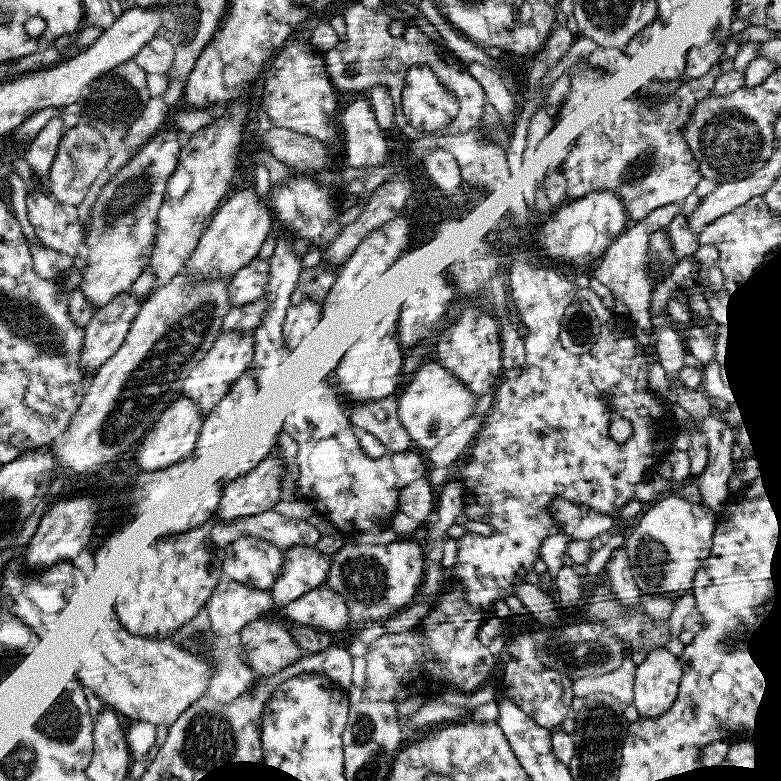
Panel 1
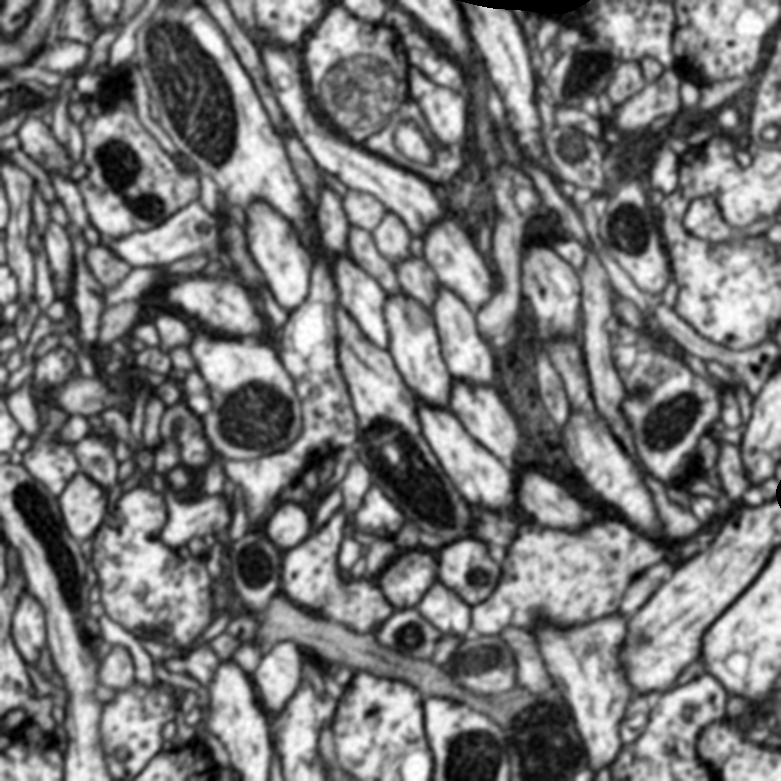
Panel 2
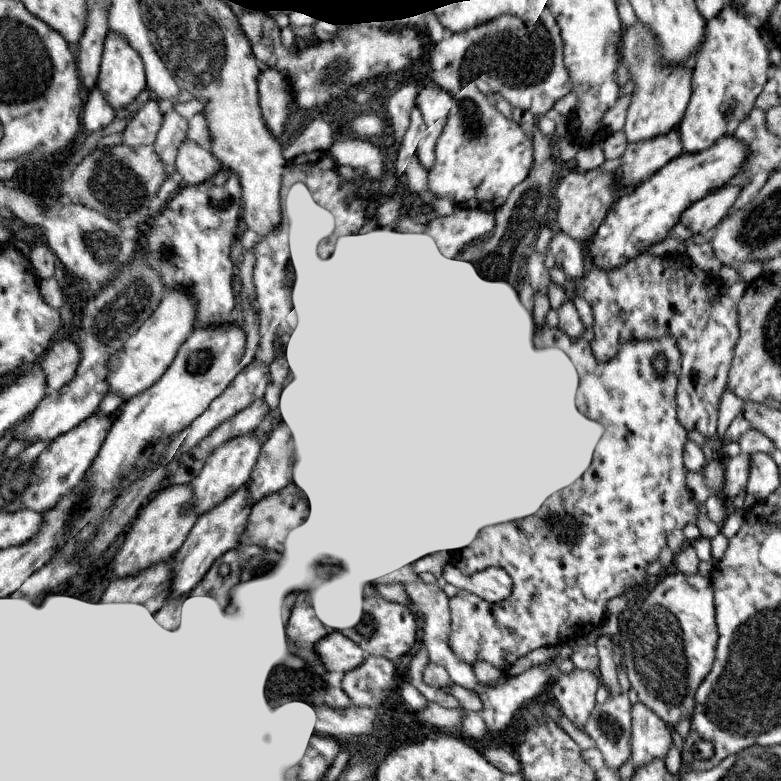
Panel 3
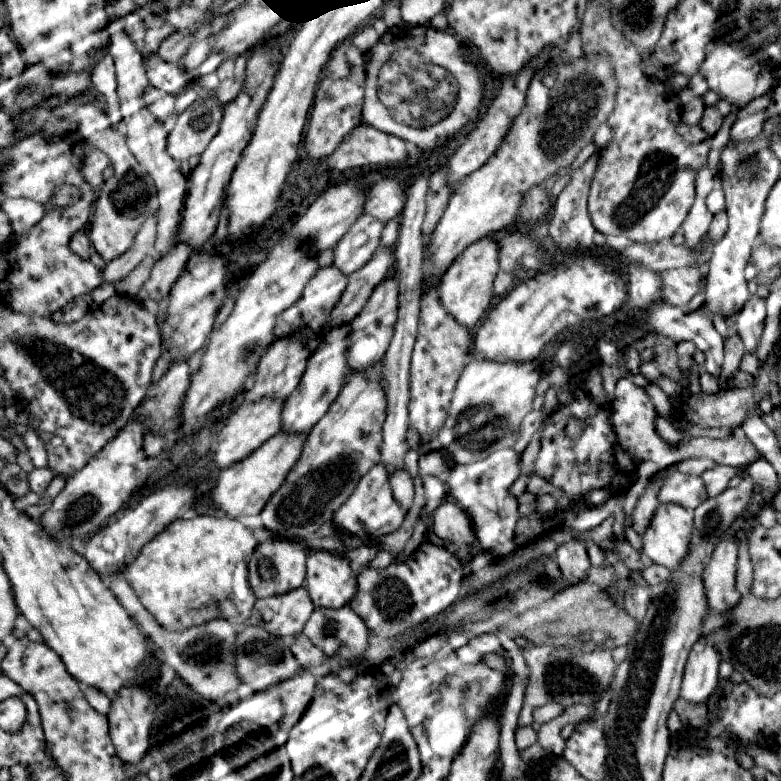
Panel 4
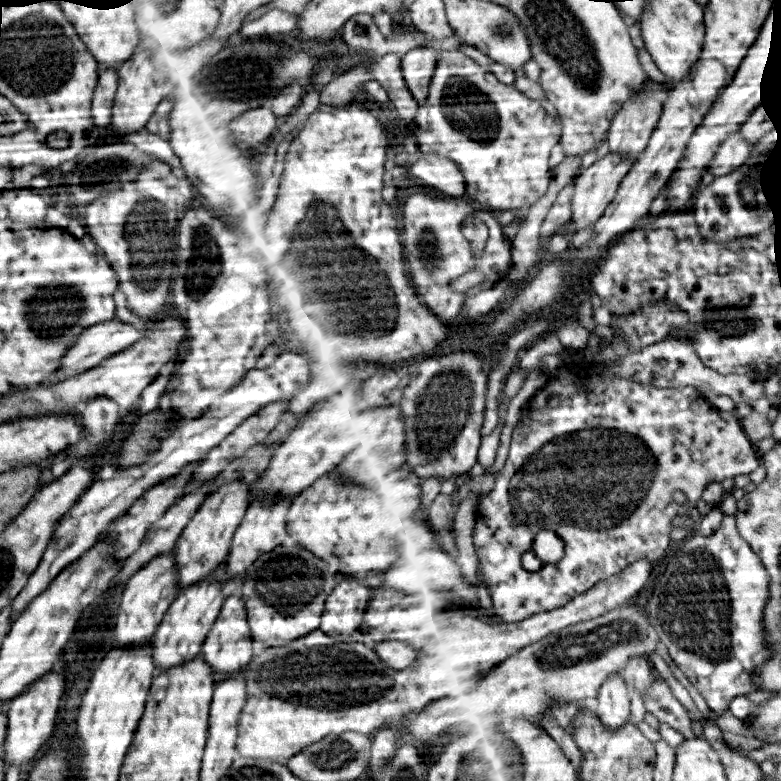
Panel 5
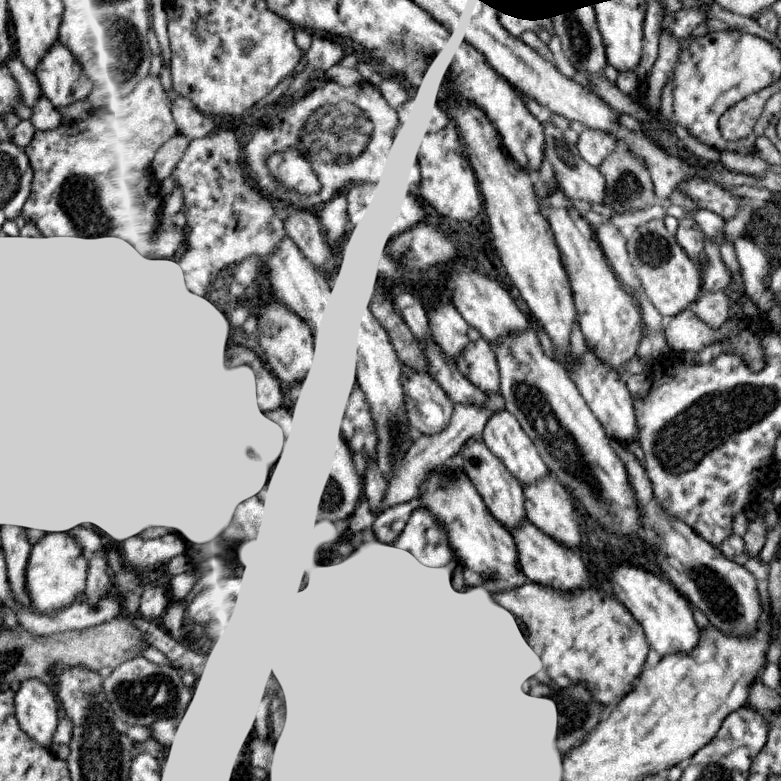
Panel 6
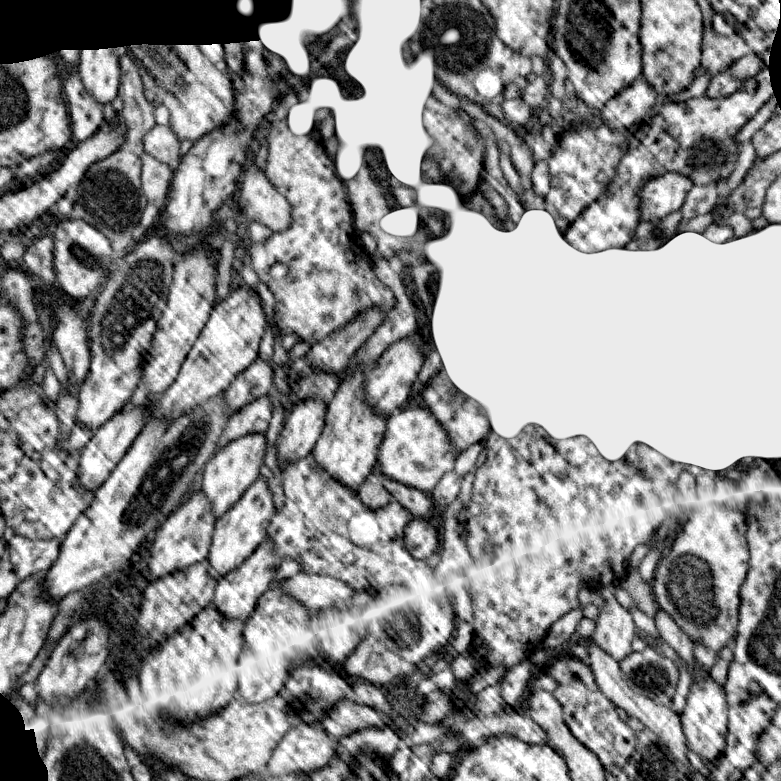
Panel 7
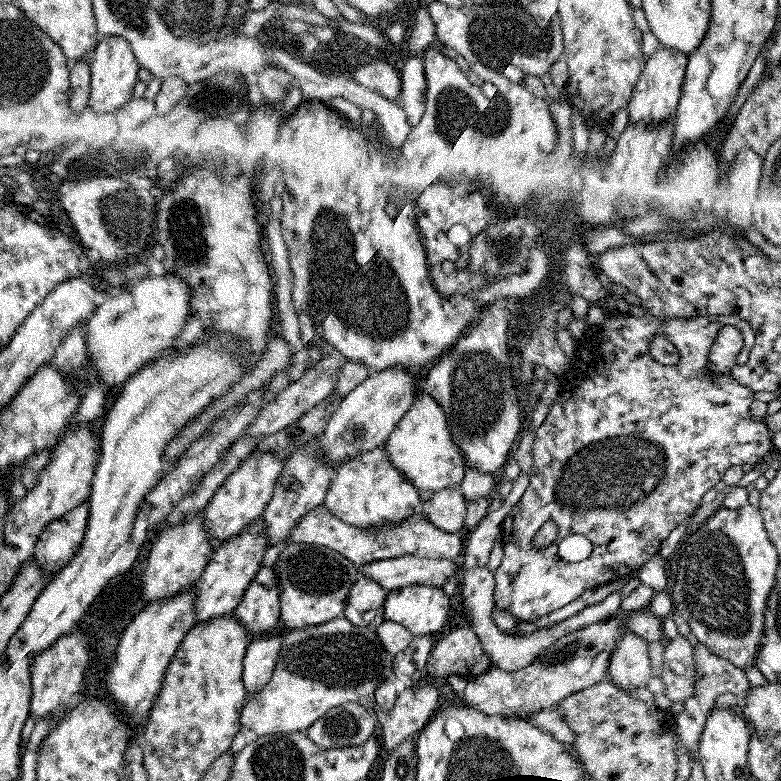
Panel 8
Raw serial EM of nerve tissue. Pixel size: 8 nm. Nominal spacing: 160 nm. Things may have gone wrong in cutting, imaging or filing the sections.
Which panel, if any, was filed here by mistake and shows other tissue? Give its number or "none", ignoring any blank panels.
none

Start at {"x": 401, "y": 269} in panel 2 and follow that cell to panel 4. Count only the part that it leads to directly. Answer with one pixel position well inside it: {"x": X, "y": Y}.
{"x": 315, "y": 306}

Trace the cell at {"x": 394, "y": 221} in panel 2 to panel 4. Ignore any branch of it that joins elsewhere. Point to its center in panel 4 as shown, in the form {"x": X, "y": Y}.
{"x": 356, "y": 246}

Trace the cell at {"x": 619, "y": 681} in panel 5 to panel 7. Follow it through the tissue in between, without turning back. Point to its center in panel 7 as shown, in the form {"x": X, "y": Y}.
{"x": 614, "y": 630}

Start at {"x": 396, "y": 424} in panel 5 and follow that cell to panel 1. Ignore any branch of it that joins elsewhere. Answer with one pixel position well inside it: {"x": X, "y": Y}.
{"x": 431, "y": 403}

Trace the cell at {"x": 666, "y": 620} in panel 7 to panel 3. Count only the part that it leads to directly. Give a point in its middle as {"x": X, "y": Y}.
{"x": 650, "y": 739}

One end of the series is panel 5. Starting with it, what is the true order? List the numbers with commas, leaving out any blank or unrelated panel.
5, 8, 3, 7, 1, 6, 4, 2

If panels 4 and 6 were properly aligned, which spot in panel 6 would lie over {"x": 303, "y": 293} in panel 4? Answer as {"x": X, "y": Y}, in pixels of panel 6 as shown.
{"x": 482, "y": 350}

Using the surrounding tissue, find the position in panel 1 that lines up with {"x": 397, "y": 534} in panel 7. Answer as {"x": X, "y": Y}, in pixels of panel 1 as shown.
{"x": 387, "y": 489}

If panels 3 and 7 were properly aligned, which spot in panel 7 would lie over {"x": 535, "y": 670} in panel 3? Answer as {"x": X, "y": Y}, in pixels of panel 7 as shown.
{"x": 573, "y": 639}

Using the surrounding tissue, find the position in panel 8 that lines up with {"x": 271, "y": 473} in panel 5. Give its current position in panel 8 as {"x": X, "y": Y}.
{"x": 290, "y": 475}

